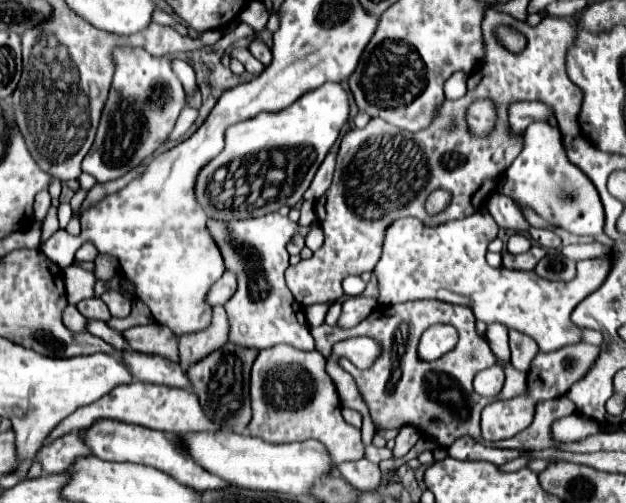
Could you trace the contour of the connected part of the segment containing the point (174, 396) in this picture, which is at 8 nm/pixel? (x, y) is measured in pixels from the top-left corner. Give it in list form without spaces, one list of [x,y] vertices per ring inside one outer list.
[[[133,382],[133,384],[119,384],[113,388],[113,392],[101,396],[101,400],[95,400],[93,404],[85,408],[77,408],[77,412],[69,414],[53,432],[49,434],[49,440],[45,444],[77,430],[77,428],[87,428],[99,418],[113,418],[113,420],[125,420],[131,424],[139,424],[145,428],[161,430],[161,432],[171,432],[171,434],[185,434],[185,432],[199,432],[199,430],[219,430],[217,424],[213,424],[205,412],[199,406],[197,396],[193,396],[191,390],[187,388],[169,388],[169,386],[157,386],[157,384],[147,384],[147,382]]]

